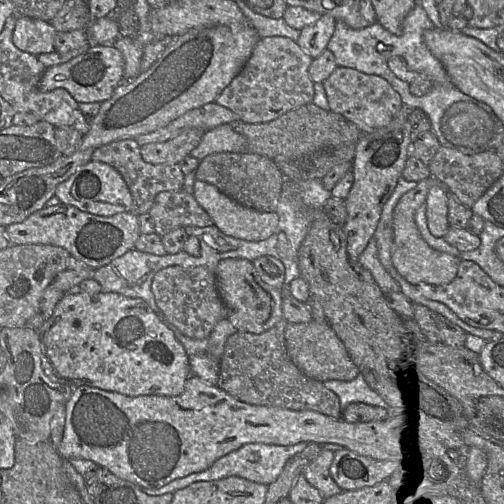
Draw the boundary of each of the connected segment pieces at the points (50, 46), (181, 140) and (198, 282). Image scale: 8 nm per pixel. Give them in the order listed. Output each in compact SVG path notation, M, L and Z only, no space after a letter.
M18 16L13 31L14 45L32 55L55 51L54 42L57 31L50 22Z
M187 129L165 142L140 146L144 161L151 164L179 164L199 144L205 131Z
M205 266L163 268L154 275L151 290L158 308L187 337L207 338L215 325L226 318L226 308L217 291L215 273Z

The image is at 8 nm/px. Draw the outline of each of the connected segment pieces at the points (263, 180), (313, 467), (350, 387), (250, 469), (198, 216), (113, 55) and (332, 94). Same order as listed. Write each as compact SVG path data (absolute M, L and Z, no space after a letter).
M222 152L200 160L195 170L196 180L215 186L237 203L259 212L276 212L285 177L275 162L265 156L249 152Z
M322 450L319 456L304 470L306 480L322 494L324 499L340 494L342 489L337 485L330 474L330 466L335 452Z
M360 373L351 381L328 380L323 384L338 396L341 413L351 403L365 403L376 407L386 407L381 396L366 383Z
M263 443L245 444L239 449L222 456L204 471L192 473L185 477L175 479L158 489L141 487L140 490L149 496L160 496L183 489L194 482L213 481L230 476L238 476L256 483L270 485L279 477L286 462L297 453L300 453L307 444L308 443L297 443L295 445L288 446L269 445Z
M183 189L156 195L149 215L153 219L154 232L161 237L177 228L213 225L212 219L198 204L194 195Z
M91 45L86 52L70 61L46 68L38 87L42 92L63 88L78 103L102 103L112 96L123 80L124 57L122 53L111 45Z
M337 66L322 84L329 110L344 116L363 134L387 126L403 106L400 95L387 80L378 75L365 74L354 68Z

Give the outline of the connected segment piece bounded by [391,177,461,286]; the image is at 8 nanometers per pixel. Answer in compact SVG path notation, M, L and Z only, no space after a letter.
M429 177L417 183L417 186L406 192L398 201L393 211L393 246L391 259L397 272L410 284L445 285L457 275L459 257L432 249L421 237L414 221L415 212L426 201L429 189L438 183Z

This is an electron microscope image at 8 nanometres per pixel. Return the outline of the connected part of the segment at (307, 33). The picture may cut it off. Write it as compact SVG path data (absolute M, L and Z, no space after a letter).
M323 14L314 24L300 30L296 43L308 56L315 59L327 48L334 33L335 24L336 20L332 16Z

